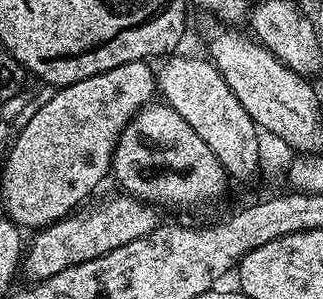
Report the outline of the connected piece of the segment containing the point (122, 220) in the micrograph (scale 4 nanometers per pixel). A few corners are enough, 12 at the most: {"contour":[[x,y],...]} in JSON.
{"contour":[[118,193],[30,239],[22,273],[44,282],[161,225]]}

